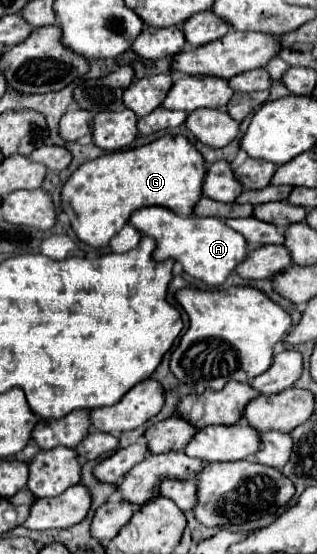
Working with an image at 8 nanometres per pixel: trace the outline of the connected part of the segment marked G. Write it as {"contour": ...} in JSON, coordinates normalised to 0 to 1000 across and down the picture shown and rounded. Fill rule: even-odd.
{"contour":[[[517,244],[467,262],[328,276],[252,298],[196,338],[196,374],[227,374],[240,392],[221,392],[221,406],[259,439],[328,446],[429,377],[492,370],[599,392],[637,352],[644,319],[644,287],[593,251],[574,244]]]}

